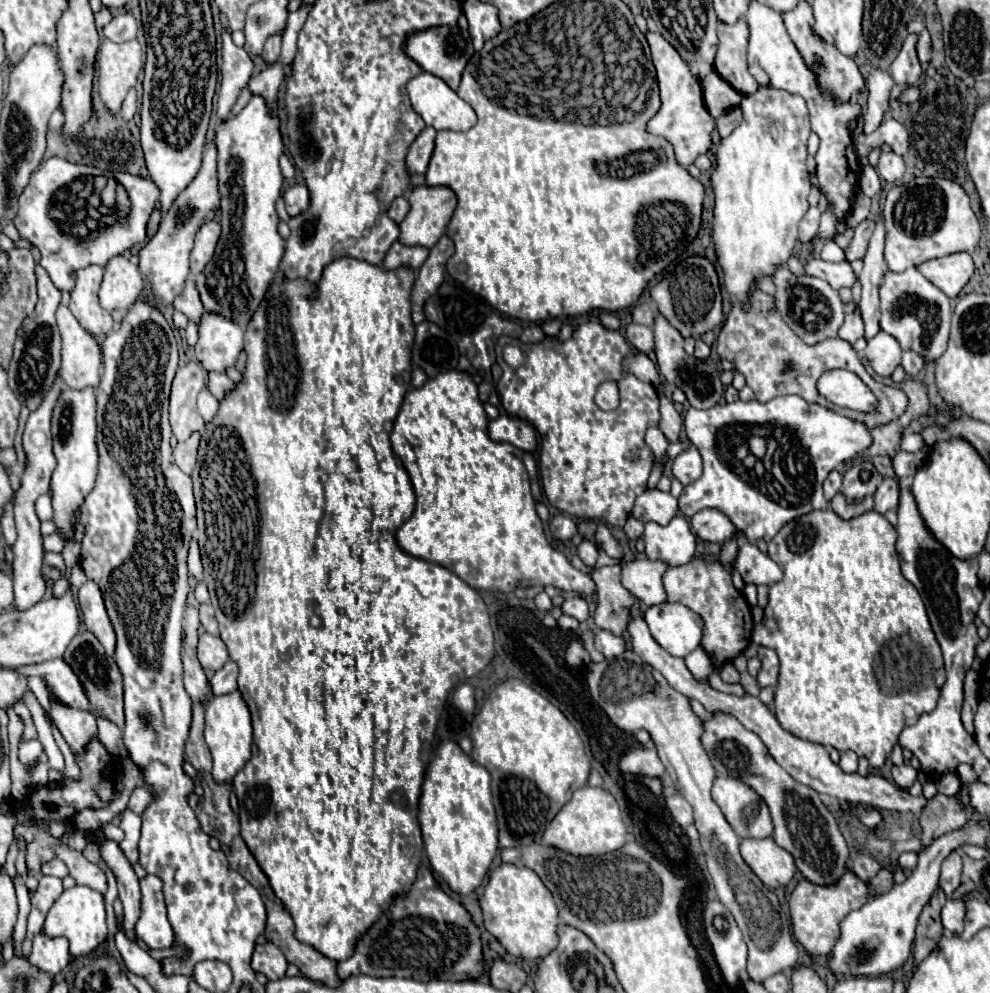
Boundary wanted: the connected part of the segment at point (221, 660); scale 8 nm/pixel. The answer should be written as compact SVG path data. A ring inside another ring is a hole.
M204 632L198 638L198 660L206 672L220 670L228 660L228 650L222 638Z

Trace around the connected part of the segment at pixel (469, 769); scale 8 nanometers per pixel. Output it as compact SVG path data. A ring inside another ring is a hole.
M442 742L436 748L434 760L428 764L426 780L422 784L420 812L418 812L422 838L426 846L426 856L434 872L446 882L446 886L456 894L474 892L486 878L490 864L498 852L498 824L490 796L490 774L486 768L478 766L470 756L466 756L456 742Z

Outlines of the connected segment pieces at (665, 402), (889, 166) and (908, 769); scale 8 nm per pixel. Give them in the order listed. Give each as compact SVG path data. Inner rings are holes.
M660 392L660 430L670 442L676 442L680 438L682 430L682 416L674 410L674 404Z
M882 152L880 154L880 164L878 164L878 174L886 182L898 180L904 174L904 160L894 152Z
M902 764L902 766L892 766L892 778L894 782L900 786L900 788L906 788L906 786L912 786L914 780L916 780L918 772L910 766L910 764Z

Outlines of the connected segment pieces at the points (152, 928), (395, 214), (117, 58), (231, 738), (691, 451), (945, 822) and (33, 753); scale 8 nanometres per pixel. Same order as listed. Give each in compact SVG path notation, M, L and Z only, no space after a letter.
M144 876L142 888L142 916L136 922L136 934L148 948L170 948L174 944L174 930L166 916L166 904L162 896L162 880L158 876Z
M400 196L400 198L396 198L396 200L392 202L392 206L390 206L390 210L388 210L388 216L390 216L396 224L400 224L400 222L404 220L404 216L408 214L408 210L410 210L408 200L406 200L404 196Z
M102 40L96 56L98 94L110 114L120 112L128 90L138 82L138 74L144 68L144 54L136 40L116 44Z
M238 690L222 696L212 696L206 704L206 744L212 754L212 776L216 782L232 782L234 774L250 760L252 754L252 724L250 724L250 710L242 700Z
M694 446L684 450L680 456L674 458L672 462L672 474L678 478L684 486L694 484L702 476L702 458Z
M938 794L934 800L928 800L918 816L918 824L922 828L920 840L922 848L928 846L934 838L960 828L968 818L972 818L974 812L958 802L958 798L948 798Z
M38 740L22 742L22 744L20 744L20 762L22 762L24 766L34 764L36 758L40 756L40 752L42 752L42 744L40 744Z

